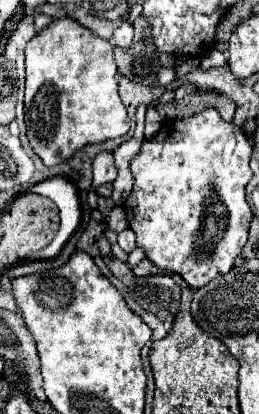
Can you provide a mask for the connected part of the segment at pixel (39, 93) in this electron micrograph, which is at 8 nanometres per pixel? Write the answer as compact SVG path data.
M68 16L54 20L26 44L26 134L30 146L46 166L56 166L62 160L68 160L86 144L120 138L128 132L130 124L118 94L118 72L112 50L110 42L94 36L88 28L82 28L82 24L70 20Z

